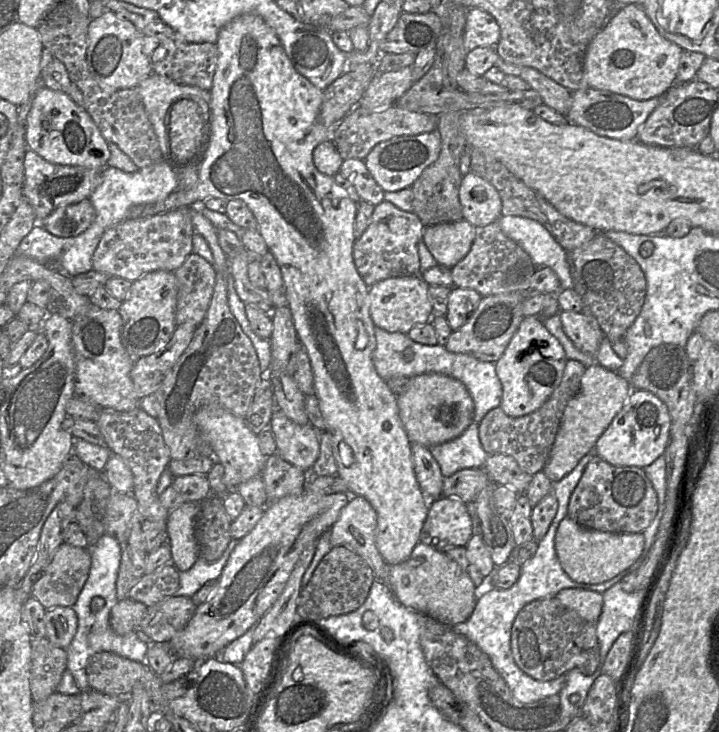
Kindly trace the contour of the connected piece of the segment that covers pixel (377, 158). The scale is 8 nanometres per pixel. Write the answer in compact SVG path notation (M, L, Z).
M437 130L414 136L398 136L377 144L364 159L372 177L384 192L409 188L439 157L441 136Z

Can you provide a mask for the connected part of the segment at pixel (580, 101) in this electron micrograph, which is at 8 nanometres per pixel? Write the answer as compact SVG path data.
M587 88L571 91L572 106L567 114L570 123L585 127L593 133L616 140L635 140L642 124L661 104L663 95L648 100L635 100L609 91Z

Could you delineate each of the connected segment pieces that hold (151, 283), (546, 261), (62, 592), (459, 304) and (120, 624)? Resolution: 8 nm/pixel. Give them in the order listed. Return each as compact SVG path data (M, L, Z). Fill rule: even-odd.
M154 271L134 281L118 312L122 318L121 341L136 360L164 347L177 326L175 321L178 286L174 272Z
M501 216L502 232L519 244L536 267L549 267L559 278L561 289L574 288L569 253L539 222L520 216Z
M62 543L51 563L34 583L31 597L37 599L47 610L59 606L72 607L89 577L91 563L88 549Z
M453 287L445 318L452 331L460 328L477 308L482 296L473 289Z
M119 600L111 609L109 623L118 635L126 635L139 629L140 623L147 614L147 607L135 600Z

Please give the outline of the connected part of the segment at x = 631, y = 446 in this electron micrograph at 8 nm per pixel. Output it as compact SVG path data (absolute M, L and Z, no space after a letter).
M632 389L622 409L597 440L594 452L613 466L646 467L663 455L670 426L671 418L663 401L647 390Z

